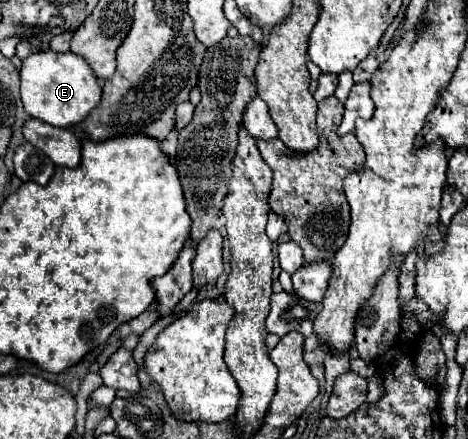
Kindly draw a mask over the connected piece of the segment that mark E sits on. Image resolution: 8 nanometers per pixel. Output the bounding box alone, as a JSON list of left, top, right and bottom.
[20,50,100,128]

